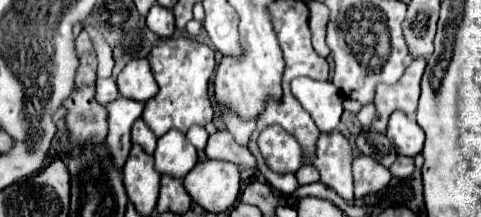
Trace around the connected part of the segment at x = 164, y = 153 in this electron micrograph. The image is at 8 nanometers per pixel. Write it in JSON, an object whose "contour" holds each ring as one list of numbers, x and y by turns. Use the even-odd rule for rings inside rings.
{"contour":[[169,130,157,140,157,150,153,154,155,170,163,176,173,176,183,180,187,172,197,164,197,150,187,142,185,134]]}

